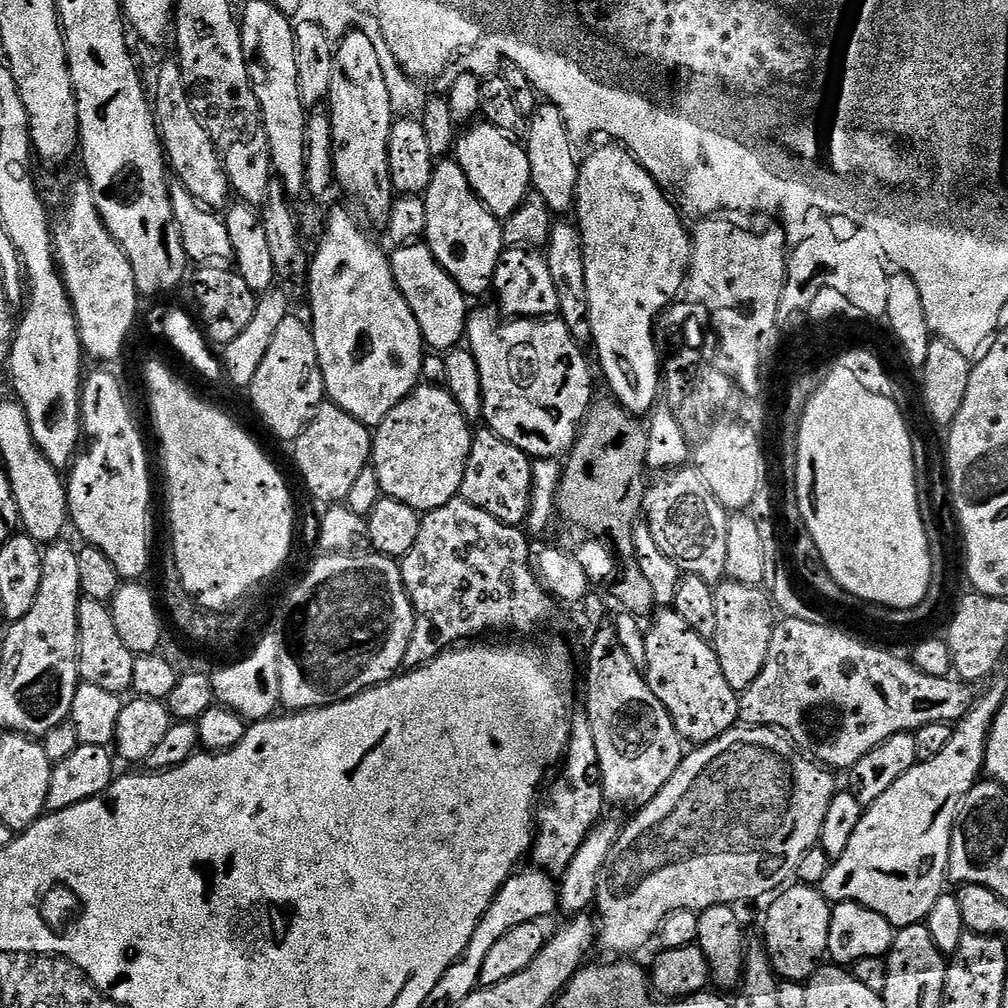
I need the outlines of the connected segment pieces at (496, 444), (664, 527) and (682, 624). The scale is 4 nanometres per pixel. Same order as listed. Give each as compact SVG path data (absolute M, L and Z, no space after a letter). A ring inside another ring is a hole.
M487 428L473 435L471 453L464 471L461 497L468 504L484 509L508 527L519 527L527 521L533 499L533 461L513 444L497 438Z
M677 471L669 475L669 480L660 480L653 483L644 494L643 515L646 517L646 525L653 535L658 549L662 550L666 558L670 558L680 569L681 573L695 575L702 578L710 585L716 586L728 576L727 572L727 532L730 513L718 502L718 498L712 496L712 491L706 486L706 482L700 476L699 471Z
M657 611L652 622L644 640L642 671L654 698L666 706L681 740L689 745L714 743L741 723L740 697L726 680L715 648L690 630L679 611Z

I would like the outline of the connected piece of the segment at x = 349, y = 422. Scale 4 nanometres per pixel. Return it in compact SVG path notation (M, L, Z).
M325 402L321 405L317 416L309 424L308 428L294 441L296 448L296 468L304 479L304 484L320 500L325 500L325 505L332 506L337 502L347 501L350 493L357 491L360 475L364 467L369 467L372 458L372 437L369 425L355 420L350 414L346 414L337 404Z

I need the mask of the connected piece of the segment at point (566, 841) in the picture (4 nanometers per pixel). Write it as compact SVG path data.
M581 714L580 717L573 719L570 724L570 735L568 738L568 751L562 760L562 769L564 768L564 776L560 776L556 780L556 788L552 788L548 792L548 797L543 797L542 803L539 805L538 811L534 816L534 843L530 849L530 860L532 856L532 860L537 869L543 870L553 877L560 878L563 877L564 873L567 872L570 865L572 865L572 860L578 854L580 848L587 842L588 837L592 835L594 829L601 823L600 815L603 814L604 808L606 809L606 801L604 798L604 787L600 784L600 767L596 765L598 762L598 750L594 748L594 734L592 733L592 726L588 721L587 715Z

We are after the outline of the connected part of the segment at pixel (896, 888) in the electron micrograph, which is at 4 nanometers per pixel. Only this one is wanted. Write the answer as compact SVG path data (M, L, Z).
M992 688L977 699L968 715L959 721L956 733L944 744L944 749L933 760L917 762L906 774L890 786L877 800L871 801L863 813L845 852L834 860L833 868L824 876L822 891L829 904L857 904L877 912L893 928L909 928L912 924L927 921L940 896L946 892L944 879L949 879L949 865L954 855L952 836L956 832L956 819L964 805L966 794L975 788L984 772L984 755L988 749L988 734L992 721L1005 703L1006 696L1000 688Z

